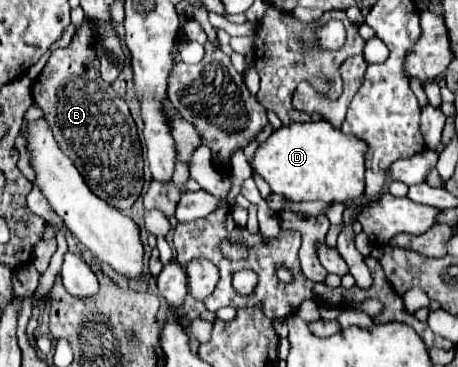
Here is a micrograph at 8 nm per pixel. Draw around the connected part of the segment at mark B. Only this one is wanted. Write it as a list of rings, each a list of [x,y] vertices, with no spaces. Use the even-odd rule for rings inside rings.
[[[85,23],[77,31],[69,47],[55,49],[51,53],[45,69],[33,83],[33,101],[43,109],[45,119],[49,121],[53,135],[57,137],[57,143],[61,145],[61,149],[65,149],[65,153],[69,153],[69,157],[73,157],[73,163],[77,165],[77,169],[81,169],[81,175],[85,177],[89,189],[117,209],[133,207],[143,189],[143,151],[137,127],[129,109],[109,109],[115,101],[115,93],[111,85],[105,83],[99,75],[99,61],[97,55],[93,55],[93,49],[89,49],[89,29],[85,29]]]

